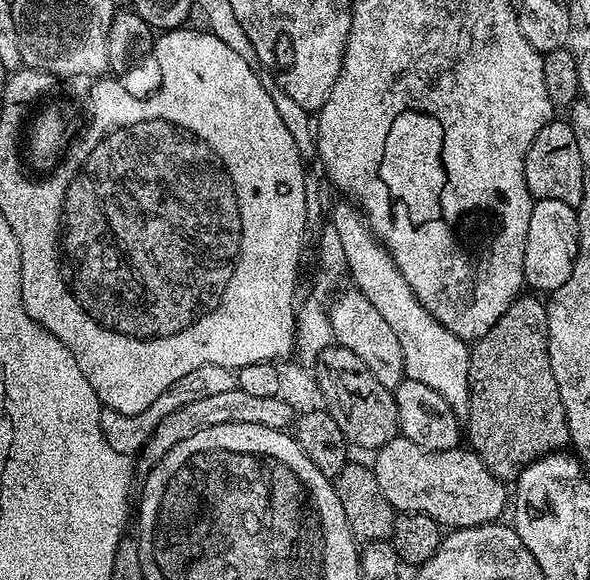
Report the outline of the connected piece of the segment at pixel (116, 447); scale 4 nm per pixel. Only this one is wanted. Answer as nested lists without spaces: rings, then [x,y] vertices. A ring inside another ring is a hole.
[[[205,364],[201,368],[193,368],[193,372],[181,376],[181,380],[177,380],[165,392],[161,392],[161,396],[157,396],[157,400],[153,400],[153,404],[149,404],[149,408],[145,408],[145,412],[122,414],[116,410],[104,408],[101,412],[103,439],[107,441],[109,448],[113,448],[113,452],[132,456],[138,455],[143,445],[149,440],[153,428],[157,428],[157,424],[161,420],[165,420],[165,416],[169,416],[169,412],[173,412],[193,400],[202,400],[204,396],[229,392],[236,389],[236,386],[237,374],[230,366]]]

